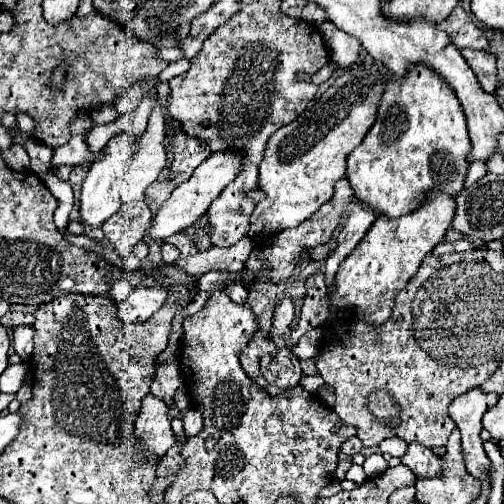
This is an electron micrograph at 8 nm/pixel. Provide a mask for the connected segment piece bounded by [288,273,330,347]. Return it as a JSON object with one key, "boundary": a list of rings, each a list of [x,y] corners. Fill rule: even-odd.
{"boundary":[[[316,273],[306,279],[306,297],[302,301],[298,323],[292,329],[292,335],[288,337],[288,347],[294,347],[298,339],[306,335],[310,329],[324,325],[328,315],[330,315],[330,295],[324,283],[324,275]]]}

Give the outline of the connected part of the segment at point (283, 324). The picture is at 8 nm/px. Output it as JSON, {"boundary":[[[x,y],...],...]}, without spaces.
{"boundary":[[[284,297],[278,301],[274,307],[274,321],[272,321],[272,333],[274,335],[284,335],[294,321],[294,303],[290,297]]]}

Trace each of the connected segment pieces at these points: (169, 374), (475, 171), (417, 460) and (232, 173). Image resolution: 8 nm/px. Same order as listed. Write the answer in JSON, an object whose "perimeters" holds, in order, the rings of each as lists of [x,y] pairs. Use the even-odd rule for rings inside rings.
{"perimeters":[[[[158,363],[156,367],[156,375],[154,375],[154,381],[152,381],[152,387],[150,387],[150,393],[164,399],[166,403],[172,401],[172,395],[174,391],[182,385],[182,375],[180,375],[180,369],[176,363]]],[[[472,163],[472,165],[470,165],[470,169],[468,169],[468,175],[466,175],[464,189],[472,187],[472,183],[480,181],[480,179],[482,179],[486,173],[488,173],[488,169],[486,169],[486,165],[484,165],[484,163]]],[[[410,443],[402,457],[402,465],[410,467],[420,479],[432,479],[442,473],[442,459],[420,443]]],[[[218,153],[218,155],[210,155],[204,163],[200,163],[196,167],[196,171],[192,173],[192,177],[184,183],[180,183],[170,199],[166,199],[162,203],[162,207],[156,211],[156,215],[152,217],[150,221],[150,227],[148,231],[144,233],[146,239],[150,241],[166,241],[170,235],[176,235],[180,231],[186,231],[190,225],[194,225],[204,213],[206,209],[210,207],[210,203],[220,195],[220,191],[238,175],[240,171],[240,155],[234,155],[234,153]]]]}

